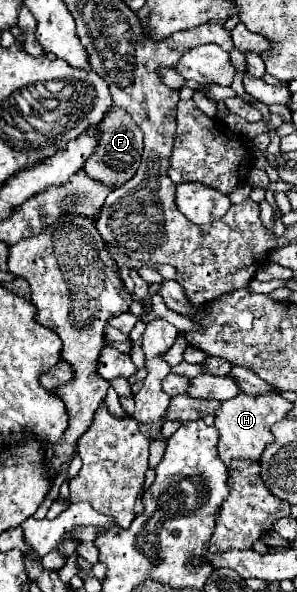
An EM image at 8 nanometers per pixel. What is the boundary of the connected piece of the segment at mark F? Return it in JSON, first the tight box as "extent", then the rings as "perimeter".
{"extent":[84,108,144,186],"perimeter":[[[108,108],[104,114],[104,120],[100,122],[100,142],[94,148],[94,154],[84,164],[88,176],[104,184],[114,184],[114,186],[126,184],[140,166],[142,138],[144,138],[142,130],[124,108]]]}

